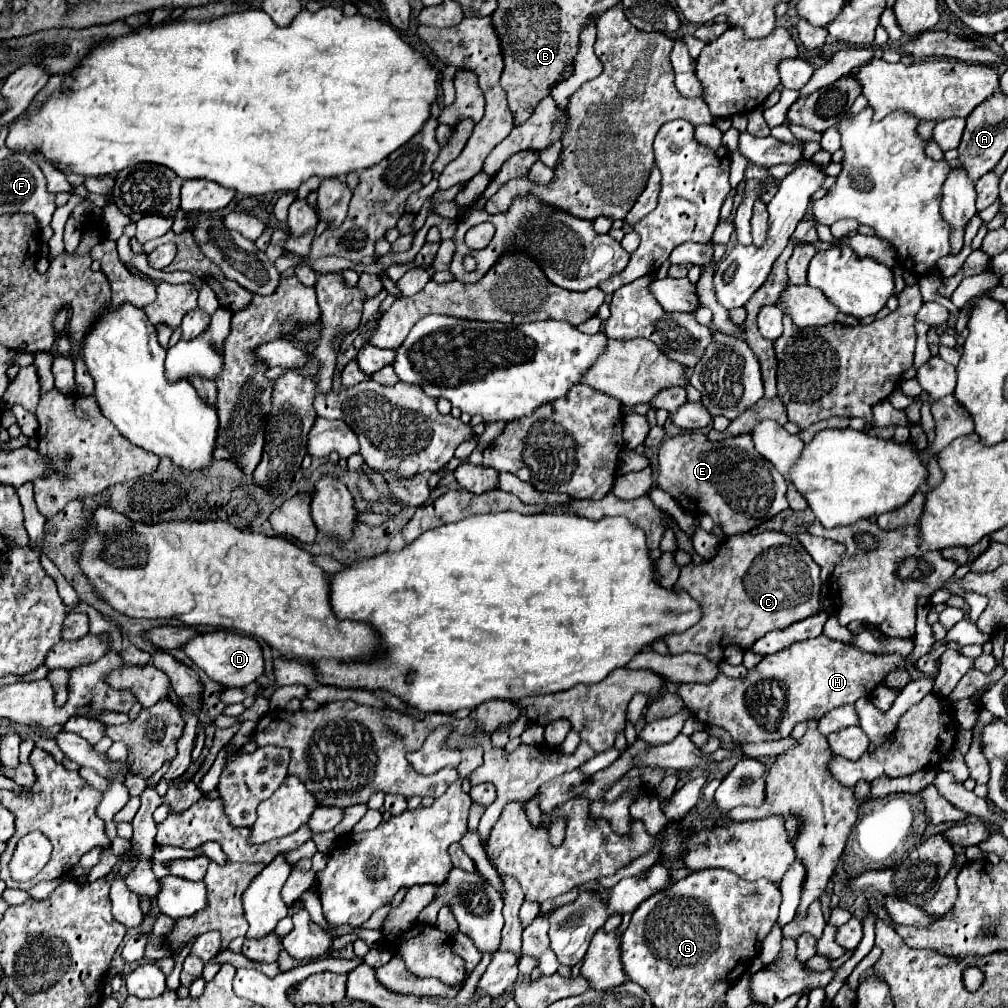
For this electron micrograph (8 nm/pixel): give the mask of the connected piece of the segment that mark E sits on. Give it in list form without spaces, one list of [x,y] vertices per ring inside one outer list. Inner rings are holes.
[[[684,432],[660,446],[658,460],[658,488],[672,494],[680,506],[692,512],[710,514],[724,528],[726,536],[748,532],[788,508],[784,476],[756,452],[750,434],[730,436],[724,442],[708,442],[702,432]]]

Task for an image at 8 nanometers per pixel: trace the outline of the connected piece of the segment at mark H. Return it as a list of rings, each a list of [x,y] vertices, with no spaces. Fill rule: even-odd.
[[[820,634],[818,638],[808,638],[808,640],[796,642],[796,644],[788,646],[788,648],[776,652],[776,654],[764,656],[764,658],[750,670],[750,674],[748,674],[746,680],[728,680],[728,678],[726,678],[726,680],[718,680],[718,678],[716,678],[712,684],[682,684],[680,690],[678,690],[678,694],[680,694],[680,698],[684,700],[686,708],[688,708],[700,722],[704,722],[704,724],[708,724],[708,726],[720,726],[720,728],[728,730],[728,734],[732,736],[734,742],[740,742],[740,744],[758,744],[758,742],[782,740],[782,738],[790,736],[790,732],[794,730],[794,726],[796,726],[798,722],[802,722],[802,720],[812,720],[812,718],[814,718],[814,720],[820,720],[826,712],[830,712],[830,710],[834,710],[834,708],[838,708],[838,706],[854,704],[858,698],[870,696],[870,694],[874,692],[874,688],[884,680],[884,676],[886,676],[892,668],[898,668],[900,662],[904,662],[904,656],[902,656],[902,654],[882,654],[882,656],[878,656],[878,654],[868,654],[868,652],[864,652],[864,650],[852,646],[852,644],[844,644],[844,642],[840,642],[840,640],[832,640],[832,638],[824,636],[824,634]]]

